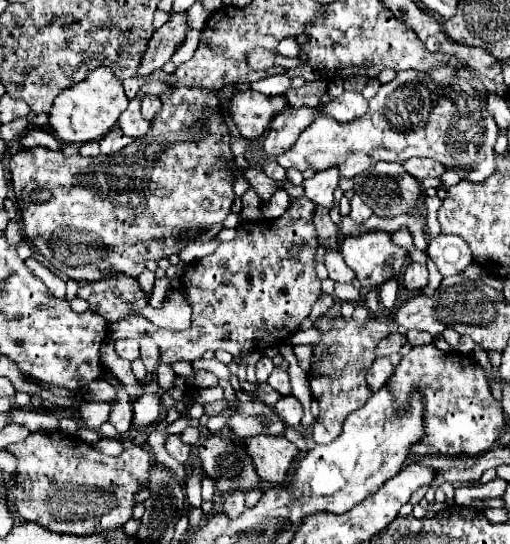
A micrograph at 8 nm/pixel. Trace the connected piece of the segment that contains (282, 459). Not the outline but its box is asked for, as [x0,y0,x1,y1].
[243,435,297,485]

